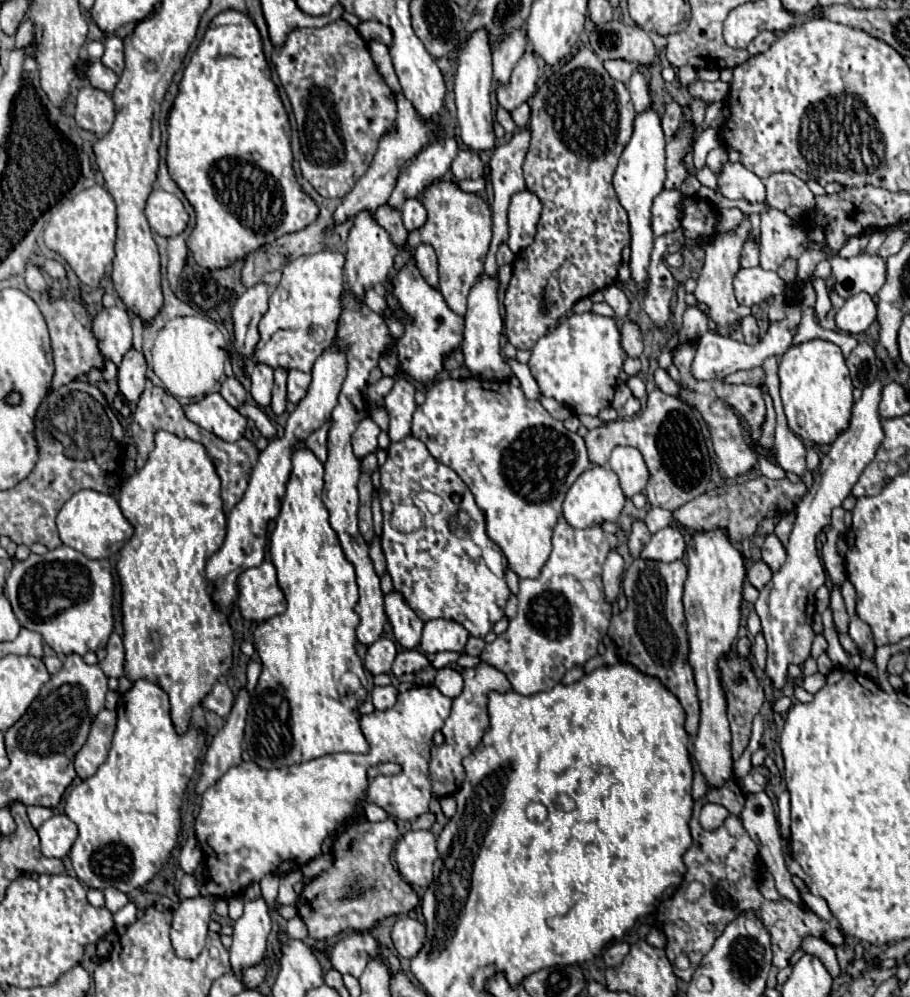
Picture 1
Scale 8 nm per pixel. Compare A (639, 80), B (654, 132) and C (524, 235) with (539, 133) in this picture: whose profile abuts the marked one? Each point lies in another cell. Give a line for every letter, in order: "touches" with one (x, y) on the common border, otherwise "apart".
A: touches (631, 98)
B: touches (614, 187)
C: touches (538, 219)

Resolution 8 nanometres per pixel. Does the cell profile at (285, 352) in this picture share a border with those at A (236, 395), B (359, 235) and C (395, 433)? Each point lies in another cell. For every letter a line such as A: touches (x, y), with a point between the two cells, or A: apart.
A: apart
B: touches (343, 273)
C: apart

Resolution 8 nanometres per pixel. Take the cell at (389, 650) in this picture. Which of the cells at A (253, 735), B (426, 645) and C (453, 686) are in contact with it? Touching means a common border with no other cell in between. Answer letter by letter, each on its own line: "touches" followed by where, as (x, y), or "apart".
A: touches (363, 665)
B: apart
C: apart

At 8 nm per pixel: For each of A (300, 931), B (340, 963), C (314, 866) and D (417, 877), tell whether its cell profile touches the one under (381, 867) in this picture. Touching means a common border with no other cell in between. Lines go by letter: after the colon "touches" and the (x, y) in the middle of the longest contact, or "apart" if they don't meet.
A: touches (304, 924)
B: touches (357, 931)
C: touches (323, 870)
D: touches (403, 878)

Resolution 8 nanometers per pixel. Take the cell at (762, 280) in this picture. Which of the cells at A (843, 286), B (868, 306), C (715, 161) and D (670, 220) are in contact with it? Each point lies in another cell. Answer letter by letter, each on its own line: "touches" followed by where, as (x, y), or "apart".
A: apart
B: apart
C: apart
D: apart

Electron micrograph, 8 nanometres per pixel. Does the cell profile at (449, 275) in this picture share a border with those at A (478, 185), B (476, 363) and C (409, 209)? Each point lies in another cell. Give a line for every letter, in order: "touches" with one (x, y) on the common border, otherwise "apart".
A: touches (466, 191)
B: touches (469, 292)
C: touches (426, 217)

